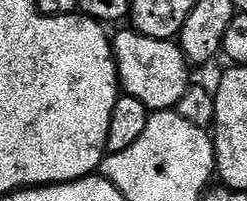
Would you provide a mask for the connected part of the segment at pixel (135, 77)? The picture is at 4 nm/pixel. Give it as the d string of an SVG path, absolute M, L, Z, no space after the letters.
M132 28L121 30L111 38L113 56L117 59L117 76L119 86L139 104L143 104L150 112L172 110L183 100L183 92L191 85L189 70L191 63L185 59L180 45L173 40L151 40L151 36L138 34Z

